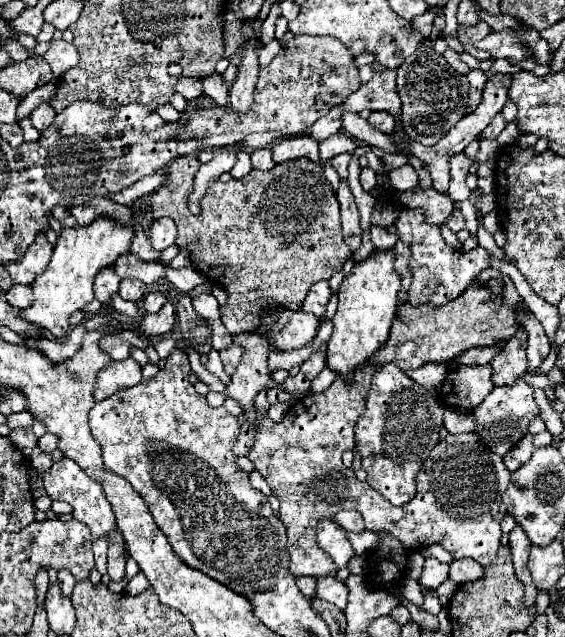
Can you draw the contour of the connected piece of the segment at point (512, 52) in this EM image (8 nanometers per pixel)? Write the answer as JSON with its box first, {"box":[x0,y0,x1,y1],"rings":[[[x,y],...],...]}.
{"box":[479,28,549,64],"rings":[[[535,28],[517,32],[491,32],[479,44],[479,48],[487,50],[493,58],[513,58],[513,60],[523,60],[527,46],[541,64],[549,60],[549,44],[539,36]]]}

